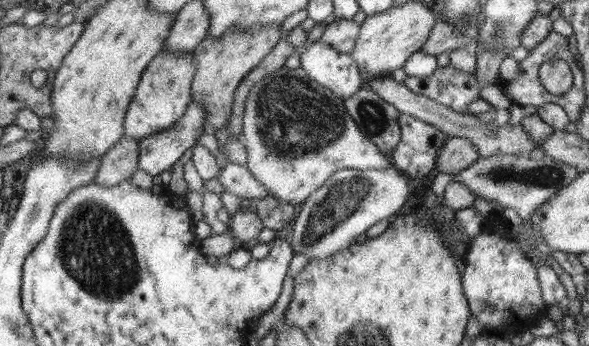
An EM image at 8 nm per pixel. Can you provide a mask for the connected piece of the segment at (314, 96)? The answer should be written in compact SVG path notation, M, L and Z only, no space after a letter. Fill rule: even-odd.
M284 66L256 82L247 97L242 130L248 170L270 191L270 195L297 207L336 171L394 167L389 154L380 152L352 121L343 100L312 80L302 67L292 70Z

